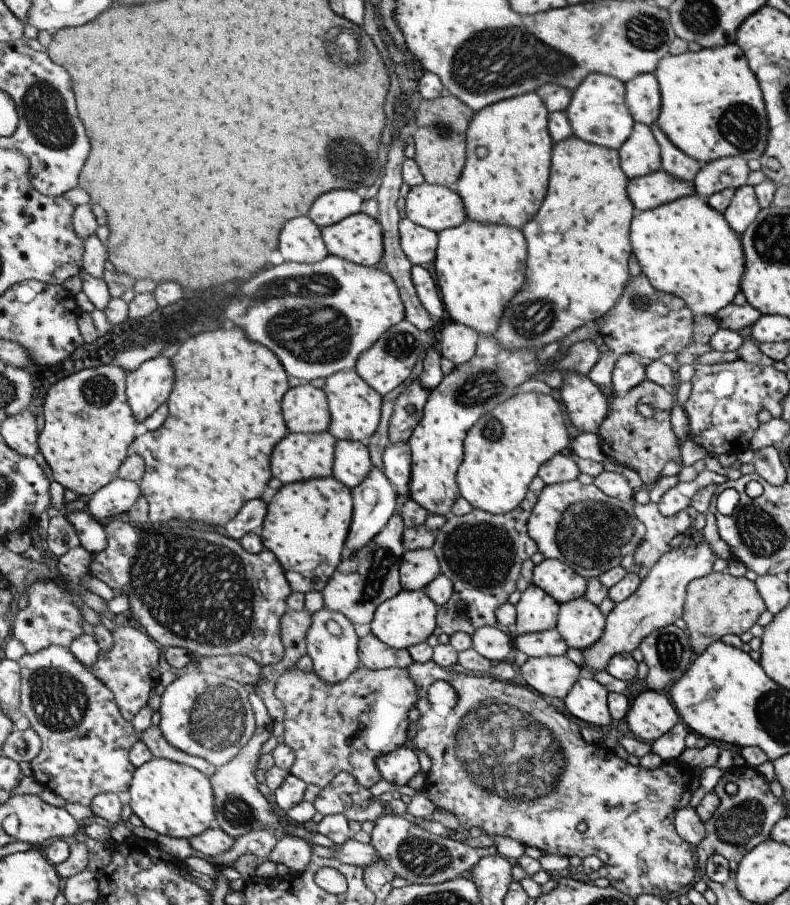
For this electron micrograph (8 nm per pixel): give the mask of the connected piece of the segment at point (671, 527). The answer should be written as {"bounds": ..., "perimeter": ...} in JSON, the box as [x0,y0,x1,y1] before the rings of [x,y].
{"bounds":[635,504,691,569],"perimeter":[[[635,504],[635,514],[647,528],[643,542],[635,550],[635,567],[651,569],[663,554],[683,544],[683,538],[691,528],[691,516],[687,511],[683,510],[674,516],[663,516],[658,504]]]}

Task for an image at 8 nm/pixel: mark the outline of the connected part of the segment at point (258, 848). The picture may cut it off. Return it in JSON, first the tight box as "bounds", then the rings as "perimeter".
{"bounds":[208,828,279,868],"perimeter":[[[269,828],[267,830],[255,830],[255,832],[249,832],[245,836],[235,838],[233,848],[227,850],[225,854],[213,856],[208,860],[218,868],[237,862],[245,854],[255,854],[261,861],[267,861],[269,854],[273,852],[278,842],[279,838],[273,830],[269,830]]]}

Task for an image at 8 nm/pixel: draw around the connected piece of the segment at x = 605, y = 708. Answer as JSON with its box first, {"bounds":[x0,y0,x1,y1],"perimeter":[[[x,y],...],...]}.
{"bounds":[564,676,613,727],"perimeter":[[[582,676],[564,699],[573,717],[593,724],[593,727],[609,726],[613,716],[609,712],[609,690],[592,676]]]}

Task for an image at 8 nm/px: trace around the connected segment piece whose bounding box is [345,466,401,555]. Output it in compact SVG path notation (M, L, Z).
M373 466L373 470L369 472L369 477L365 478L360 486L352 489L352 496L354 498L354 516L352 529L346 543L345 551L347 555L351 555L353 552L365 548L369 542L373 542L401 505L400 495L396 488L389 481L384 470L377 468L377 466Z

